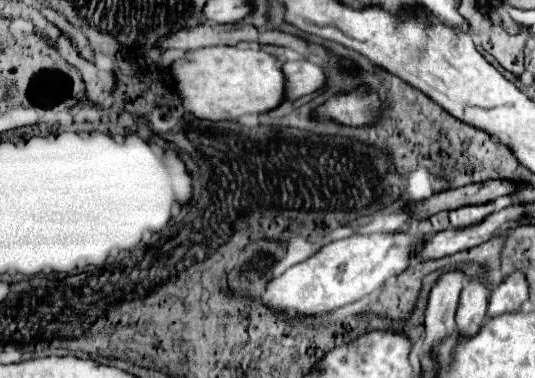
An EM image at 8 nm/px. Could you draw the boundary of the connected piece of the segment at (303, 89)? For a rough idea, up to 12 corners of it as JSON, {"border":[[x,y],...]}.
{"border":[[305,58],[283,66],[285,102],[313,94],[325,80]]}

